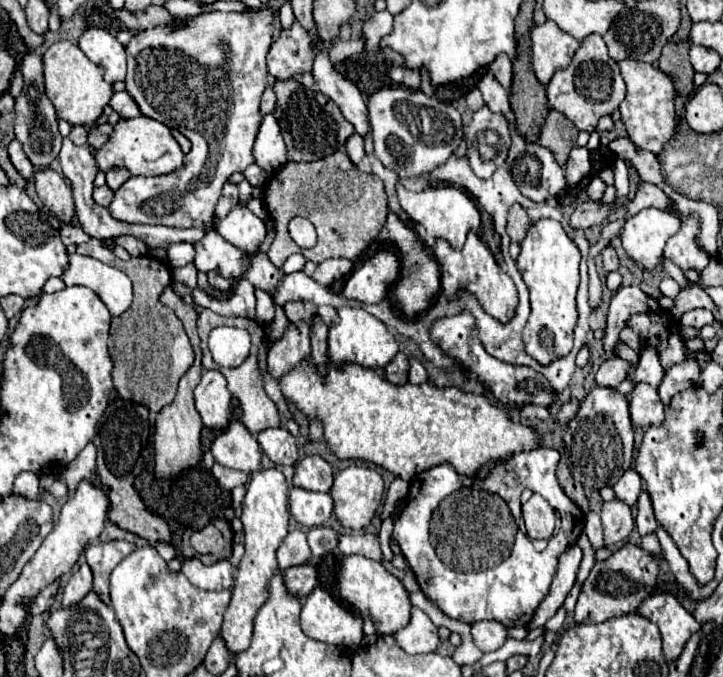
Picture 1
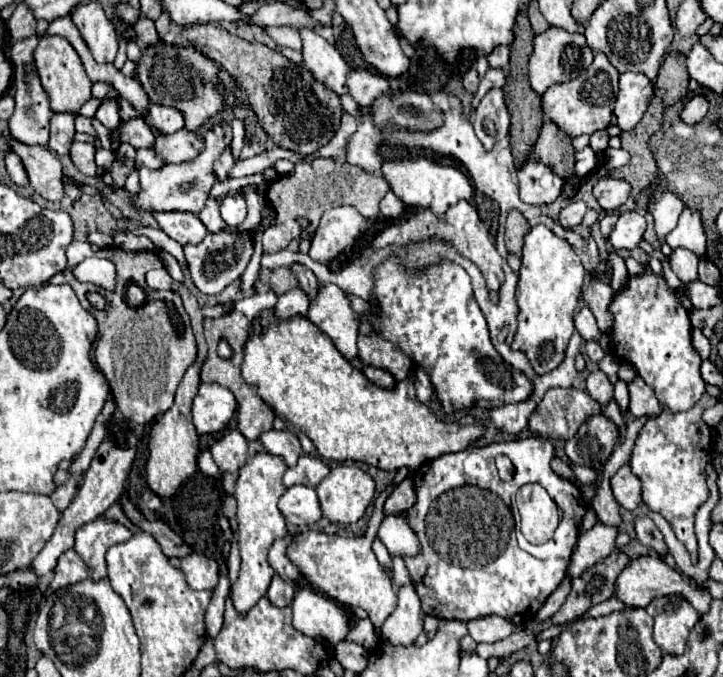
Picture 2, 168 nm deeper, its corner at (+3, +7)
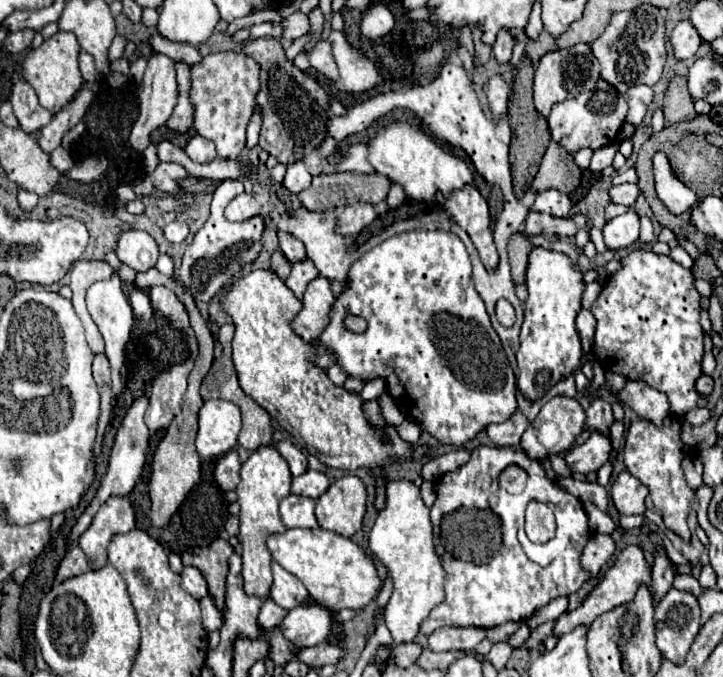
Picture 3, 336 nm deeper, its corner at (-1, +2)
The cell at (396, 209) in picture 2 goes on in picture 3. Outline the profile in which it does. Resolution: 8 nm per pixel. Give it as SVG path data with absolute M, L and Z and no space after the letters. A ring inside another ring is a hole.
M392 183L392 187L390 187L390 193L388 193L388 197L386 197L386 203L388 203L388 207L398 207L398 205L402 205L402 203L404 203L404 199L406 199L406 195L404 195L404 189L402 189L402 185L398 185L398 183Z

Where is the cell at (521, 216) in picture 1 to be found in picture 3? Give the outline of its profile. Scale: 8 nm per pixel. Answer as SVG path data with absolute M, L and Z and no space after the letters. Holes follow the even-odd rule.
M514 233L510 237L508 257L510 257L510 267L512 267L512 279L514 279L514 283L524 283L530 251L532 251L532 243L530 243L528 237L524 237L520 233Z

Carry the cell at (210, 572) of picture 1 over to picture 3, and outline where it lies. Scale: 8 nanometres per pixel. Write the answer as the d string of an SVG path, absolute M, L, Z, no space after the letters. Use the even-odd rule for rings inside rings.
M184 567L182 573L180 573L180 577L182 577L182 583L180 583L182 589L184 589L186 593L190 593L192 597L202 599L202 597L208 595L206 581L204 581L202 573L200 573L196 567Z

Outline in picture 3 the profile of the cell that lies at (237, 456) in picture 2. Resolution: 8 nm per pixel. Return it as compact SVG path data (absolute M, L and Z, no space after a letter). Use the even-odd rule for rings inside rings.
M230 451L226 457L222 457L218 463L216 463L216 469L214 469L214 479L216 483L220 485L222 491L234 491L240 483L240 459L238 459L238 453L236 451Z

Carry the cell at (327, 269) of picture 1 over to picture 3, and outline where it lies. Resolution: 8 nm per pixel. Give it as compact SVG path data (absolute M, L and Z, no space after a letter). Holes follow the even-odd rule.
M356 203L348 205L340 211L338 217L338 231L346 237L360 233L364 227L368 227L376 219L376 205L372 203Z

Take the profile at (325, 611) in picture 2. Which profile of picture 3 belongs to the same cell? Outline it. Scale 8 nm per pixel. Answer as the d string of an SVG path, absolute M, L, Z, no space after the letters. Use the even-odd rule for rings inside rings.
M306 603L288 611L280 623L282 635L298 647L312 647L324 643L330 635L330 627L330 613L316 603Z

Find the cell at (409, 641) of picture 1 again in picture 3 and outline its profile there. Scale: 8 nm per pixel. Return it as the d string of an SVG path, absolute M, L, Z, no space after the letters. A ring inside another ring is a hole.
M390 481L386 485L386 505L382 511L378 511L376 523L368 535L368 543L372 555L384 563L392 581L392 595L382 613L396 645L410 643L418 635L418 627L428 613L436 605L444 603L446 573L440 557L434 551L432 539L430 509L424 505L420 489L412 481Z

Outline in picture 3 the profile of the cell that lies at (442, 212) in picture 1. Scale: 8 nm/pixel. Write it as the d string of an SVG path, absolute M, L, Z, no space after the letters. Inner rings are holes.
M396 121L378 129L368 143L368 161L378 173L400 183L406 195L414 201L430 201L436 191L450 195L454 189L462 189L472 183L472 171L460 157L444 151L420 125L406 121Z

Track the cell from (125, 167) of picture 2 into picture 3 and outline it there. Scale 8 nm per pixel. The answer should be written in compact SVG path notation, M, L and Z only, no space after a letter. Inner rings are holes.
M154 53L148 59L148 67L144 73L144 81L142 81L142 91L140 91L140 117L132 127L130 133L130 145L136 151L144 151L150 145L150 131L154 131L156 127L164 125L168 121L168 117L172 115L174 107L178 101L178 83L176 83L176 71L174 71L174 61L166 55Z

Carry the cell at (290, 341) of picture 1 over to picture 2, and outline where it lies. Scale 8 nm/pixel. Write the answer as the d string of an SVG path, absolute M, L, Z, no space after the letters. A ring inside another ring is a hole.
M294 288L282 296L278 296L278 302L276 302L276 316L280 316L280 320L288 320L288 316L304 316L308 314L308 296L300 290L300 288Z

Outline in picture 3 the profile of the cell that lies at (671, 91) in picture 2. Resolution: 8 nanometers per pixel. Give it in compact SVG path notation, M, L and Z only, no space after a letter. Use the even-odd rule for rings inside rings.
M674 77L668 85L666 97L664 97L664 119L666 127L672 127L682 121L690 121L696 117L694 111L694 101L688 93L686 79L684 77Z

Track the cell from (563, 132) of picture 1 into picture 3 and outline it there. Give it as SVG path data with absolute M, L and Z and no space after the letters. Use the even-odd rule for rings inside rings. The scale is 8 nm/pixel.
M550 141L540 169L532 181L536 193L544 189L560 189L560 193L572 193L580 185L580 169L566 149L556 141Z

